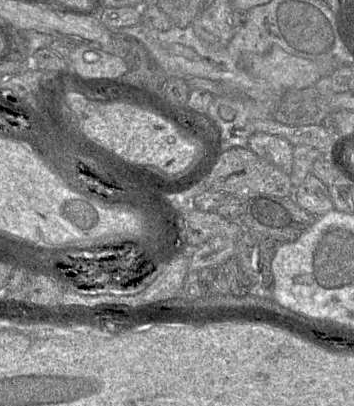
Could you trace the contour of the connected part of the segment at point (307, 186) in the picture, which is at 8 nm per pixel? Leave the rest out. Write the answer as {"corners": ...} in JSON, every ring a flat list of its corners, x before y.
{"corners":[[311,173,295,189,293,198,300,207,314,216,320,216,334,209,327,186]]}

